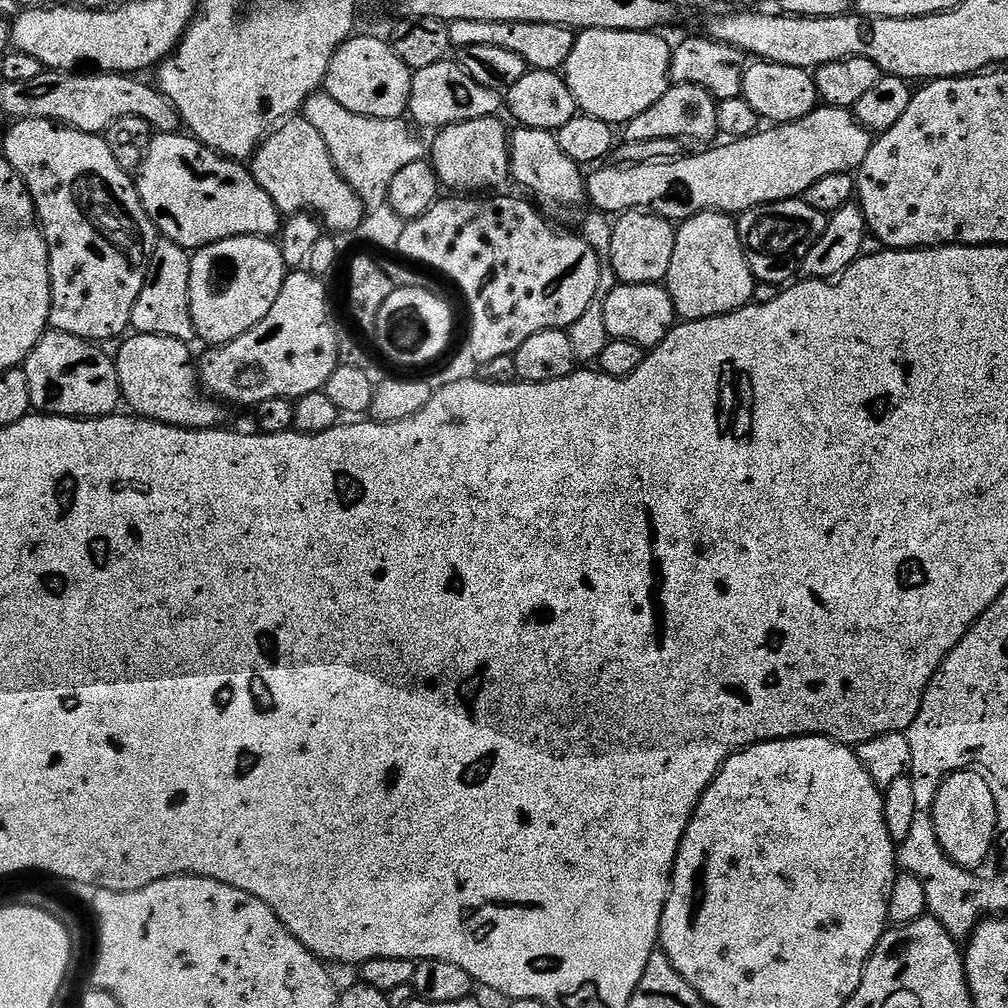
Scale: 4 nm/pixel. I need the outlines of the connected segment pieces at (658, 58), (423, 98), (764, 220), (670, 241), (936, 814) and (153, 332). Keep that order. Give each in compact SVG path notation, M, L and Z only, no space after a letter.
M586 30L576 37L570 58L562 69L564 81L574 94L576 107L585 116L623 126L638 118L670 87L672 48L656 32Z
M451 59L417 68L412 73L408 112L424 128L439 130L474 118L496 116L499 108L502 108L501 93L490 86L482 86L482 82L474 82L474 78L470 78L470 74L466 74L459 63Z
M803 198L760 204L743 213L738 220L740 241L753 276L761 284L787 285L793 279L791 276L799 273L806 254L822 238L827 225L828 216L814 210Z
M647 210L623 213L612 228L612 257L610 263L622 284L660 284L667 281L670 258L674 258L676 228L663 216Z
M954 772L948 779L944 791L935 796L932 807L932 821L935 824L935 836L943 852L956 864L969 870L979 869L979 865L987 858L996 838L996 822L1000 810L993 806L992 797L988 796L987 787L982 780L968 774Z
M163 238L157 239L150 249L148 276L144 280L142 294L138 294L138 302L134 302L130 325L133 333L141 336L165 336L181 340L187 345L197 339L194 318L190 314L191 265L192 256L189 249Z

